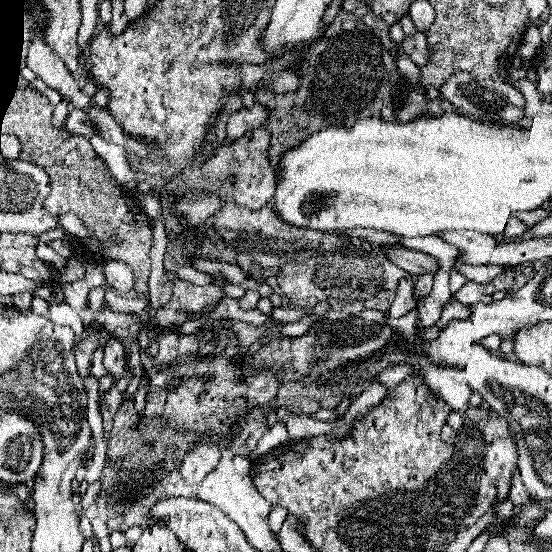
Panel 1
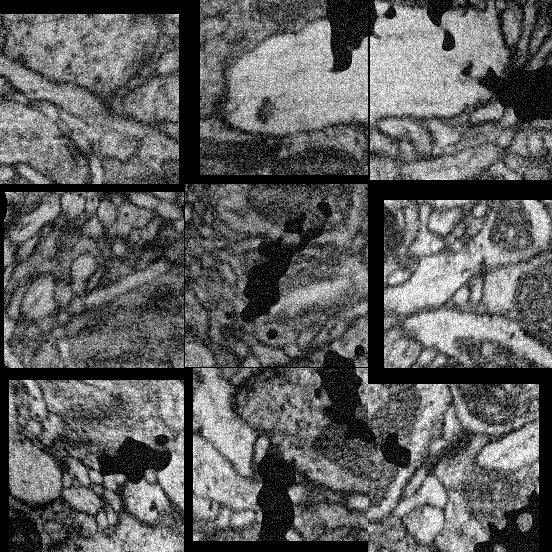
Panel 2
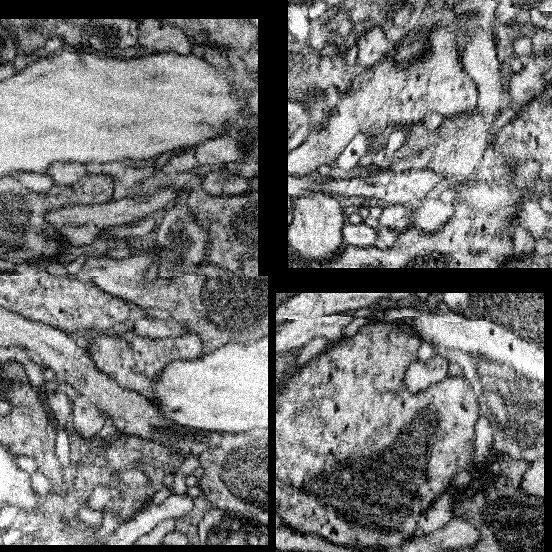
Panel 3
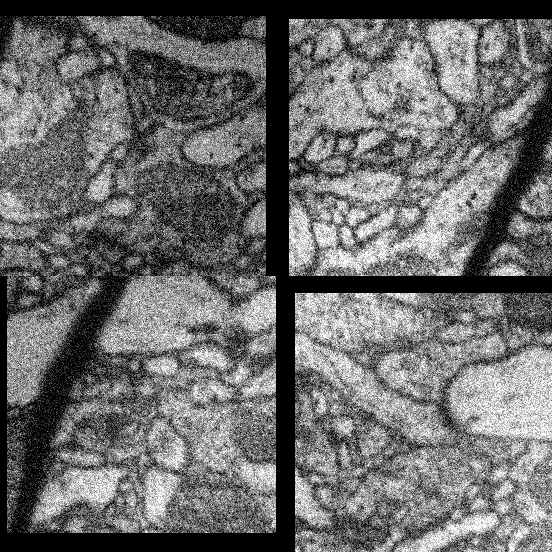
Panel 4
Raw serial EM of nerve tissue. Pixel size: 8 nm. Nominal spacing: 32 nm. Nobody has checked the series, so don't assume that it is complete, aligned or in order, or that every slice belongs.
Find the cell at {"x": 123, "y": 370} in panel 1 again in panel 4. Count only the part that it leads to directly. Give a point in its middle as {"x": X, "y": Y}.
{"x": 331, "y": 41}

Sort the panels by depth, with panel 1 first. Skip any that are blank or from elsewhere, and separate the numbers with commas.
1, 2, 3, 4

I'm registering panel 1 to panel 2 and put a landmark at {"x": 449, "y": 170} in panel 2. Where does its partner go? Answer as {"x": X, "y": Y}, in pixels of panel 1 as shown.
{"x": 511, "y": 254}

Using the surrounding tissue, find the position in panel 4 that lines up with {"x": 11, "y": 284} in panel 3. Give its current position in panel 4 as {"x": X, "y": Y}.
{"x": 299, "y": 298}

